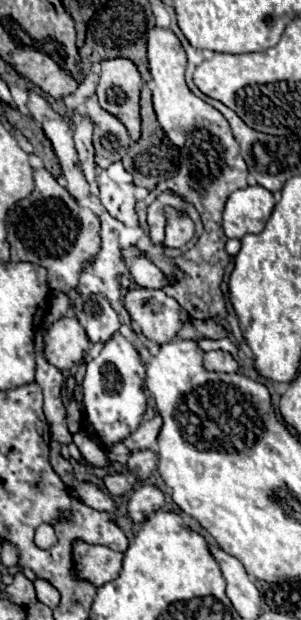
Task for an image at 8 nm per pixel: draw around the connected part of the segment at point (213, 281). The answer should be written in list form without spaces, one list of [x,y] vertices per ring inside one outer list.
[[[152,28],[148,32],[148,68],[152,74],[152,98],[154,98],[154,112],[156,118],[166,134],[166,138],[180,150],[180,164],[176,176],[168,178],[166,182],[160,182],[150,196],[136,206],[140,228],[146,232],[146,206],[162,192],[172,190],[182,200],[190,202],[204,224],[204,234],[198,238],[196,246],[188,252],[188,258],[166,258],[164,254],[154,254],[156,266],[164,272],[166,278],[172,278],[172,284],[166,284],[162,290],[172,296],[190,318],[198,320],[214,320],[222,324],[226,320],[226,306],[220,292],[220,282],[224,276],[224,268],[228,264],[228,254],[224,250],[226,234],[222,232],[222,210],[228,200],[228,196],[238,190],[246,188],[248,170],[244,164],[244,158],[240,156],[240,146],[236,144],[232,130],[226,122],[226,118],[208,106],[204,100],[194,96],[186,82],[184,82],[184,68],[186,68],[186,54],[176,38],[174,32]]]

